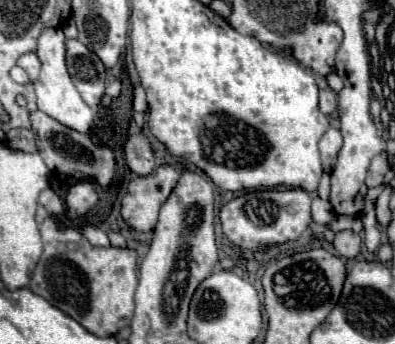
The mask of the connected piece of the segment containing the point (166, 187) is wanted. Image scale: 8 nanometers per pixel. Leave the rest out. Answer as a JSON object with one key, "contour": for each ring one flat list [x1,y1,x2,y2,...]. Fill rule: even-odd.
{"contour":[[165,165,149,177,137,177,129,183,121,205,123,219,137,231,151,231,157,223,159,207,169,197,179,179,179,171]]}

